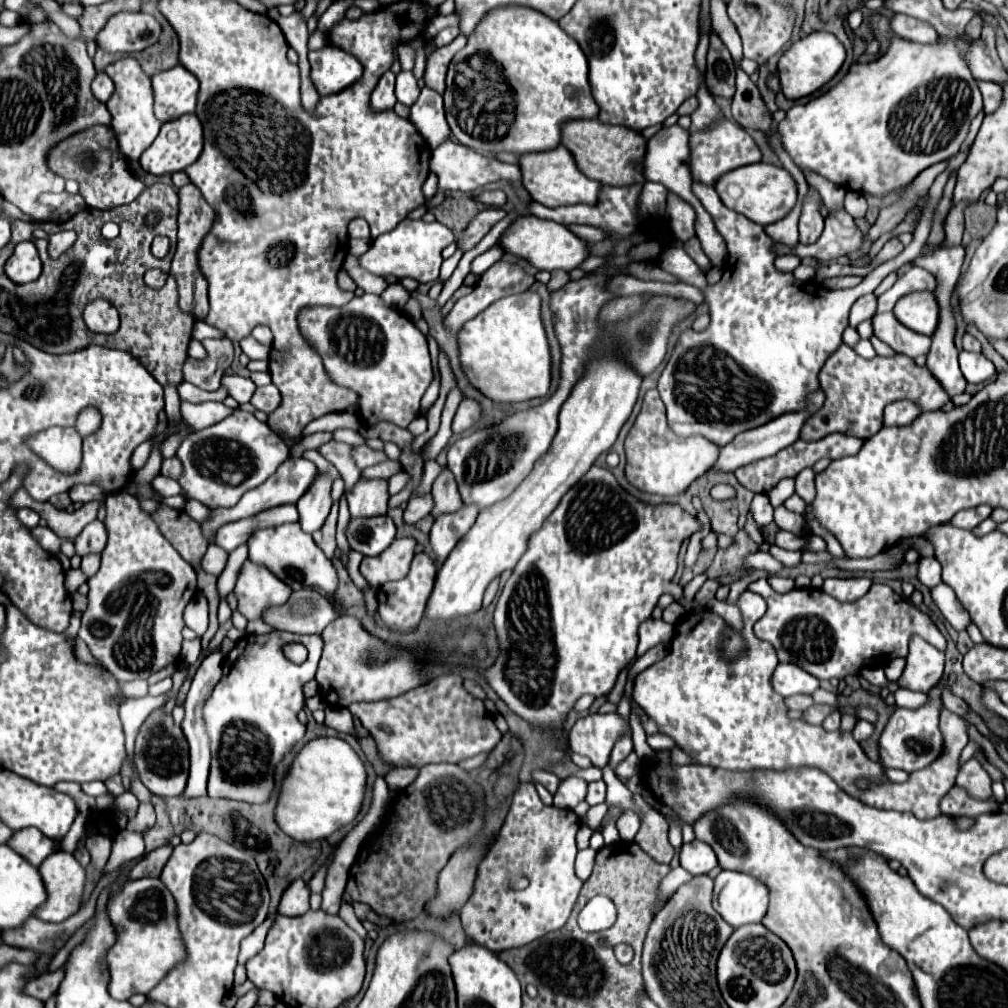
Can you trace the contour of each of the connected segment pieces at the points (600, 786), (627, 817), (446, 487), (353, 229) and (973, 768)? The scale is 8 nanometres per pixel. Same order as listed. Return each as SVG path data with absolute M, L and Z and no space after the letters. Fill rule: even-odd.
M595 781L595 783L589 783L589 793L587 793L587 803L589 805L599 805L605 801L605 793L607 791L607 785L605 781Z
M625 811L617 821L617 829L623 841L633 841L635 833L639 831L639 815L633 811Z
M445 469L433 483L433 509L431 509L431 517L439 517L439 515L447 515L447 513L455 513L463 507L463 501L459 497L457 491L457 483L451 475L449 469Z
M353 219L349 223L349 237L369 237L369 225L365 219Z
M969 759L961 767L955 785L963 787L975 799L983 799L983 801L995 799L993 791L991 791L991 777L987 775L987 771L981 767L981 763L977 759Z

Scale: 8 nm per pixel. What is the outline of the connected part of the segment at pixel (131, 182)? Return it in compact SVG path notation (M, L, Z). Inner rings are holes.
M105 125L89 127L59 143L49 153L49 169L57 175L63 175L65 179L77 179L81 183L81 195L85 197L87 205L95 209L113 209L127 205L147 189L147 185L131 173L125 155L119 153L113 129Z

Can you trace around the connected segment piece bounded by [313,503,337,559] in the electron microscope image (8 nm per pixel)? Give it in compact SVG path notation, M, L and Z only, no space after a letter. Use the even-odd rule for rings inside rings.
M337 503L331 507L331 513L329 513L325 525L319 531L313 533L313 541L325 553L327 559L331 559L335 549L337 549L337 545L335 545L335 525L337 525Z

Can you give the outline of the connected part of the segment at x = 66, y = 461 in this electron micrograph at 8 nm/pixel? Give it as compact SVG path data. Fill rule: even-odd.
M51 427L27 437L27 445L51 467L75 473L81 467L81 437L73 427Z

